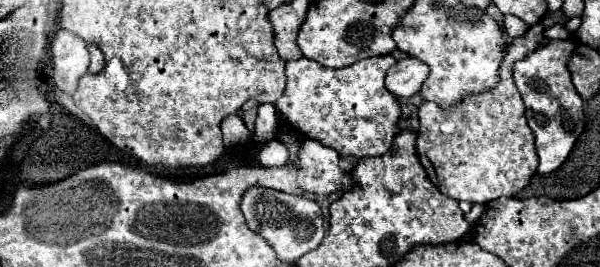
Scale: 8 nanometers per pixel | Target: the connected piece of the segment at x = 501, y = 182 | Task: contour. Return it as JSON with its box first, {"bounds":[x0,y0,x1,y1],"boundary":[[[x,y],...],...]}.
{"bounds":[418,24,544,203],"boundary":[[[534,24],[524,37],[512,39],[500,65],[502,81],[494,91],[466,97],[452,109],[438,109],[434,103],[420,105],[418,157],[430,181],[456,201],[486,203],[502,195],[510,197],[524,189],[538,167],[534,135],[524,117],[522,97],[512,81],[512,65],[538,49],[544,41],[544,25]]]}

